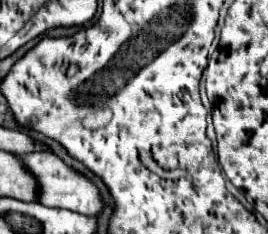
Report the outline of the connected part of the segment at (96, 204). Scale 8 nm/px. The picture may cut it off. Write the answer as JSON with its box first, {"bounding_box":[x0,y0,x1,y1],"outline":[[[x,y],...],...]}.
{"bounding_box":[20,152,104,216],"outline":[[[34,152],[34,154],[24,154],[20,156],[20,160],[36,174],[36,178],[40,180],[40,204],[44,206],[52,206],[52,208],[64,208],[64,210],[72,210],[84,216],[98,216],[104,208],[102,196],[98,186],[84,174],[80,174],[78,170],[70,168],[68,164],[64,164],[58,156],[54,156],[52,152]]]}

